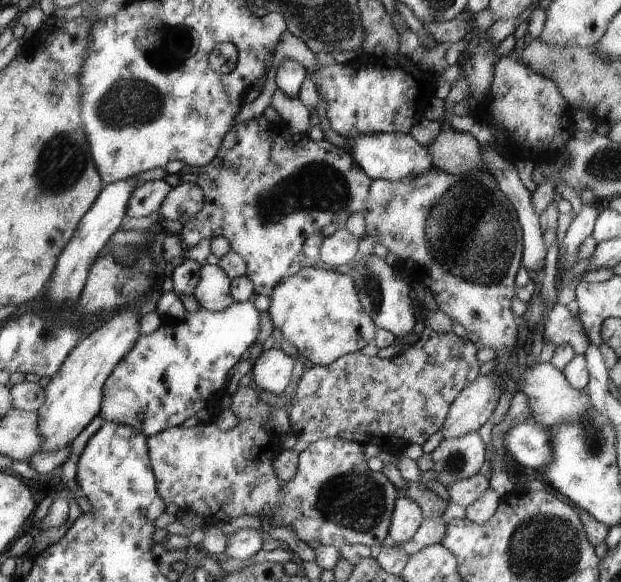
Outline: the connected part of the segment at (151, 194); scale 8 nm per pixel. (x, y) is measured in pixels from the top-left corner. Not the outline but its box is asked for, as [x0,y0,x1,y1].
[128,179,172,218]

